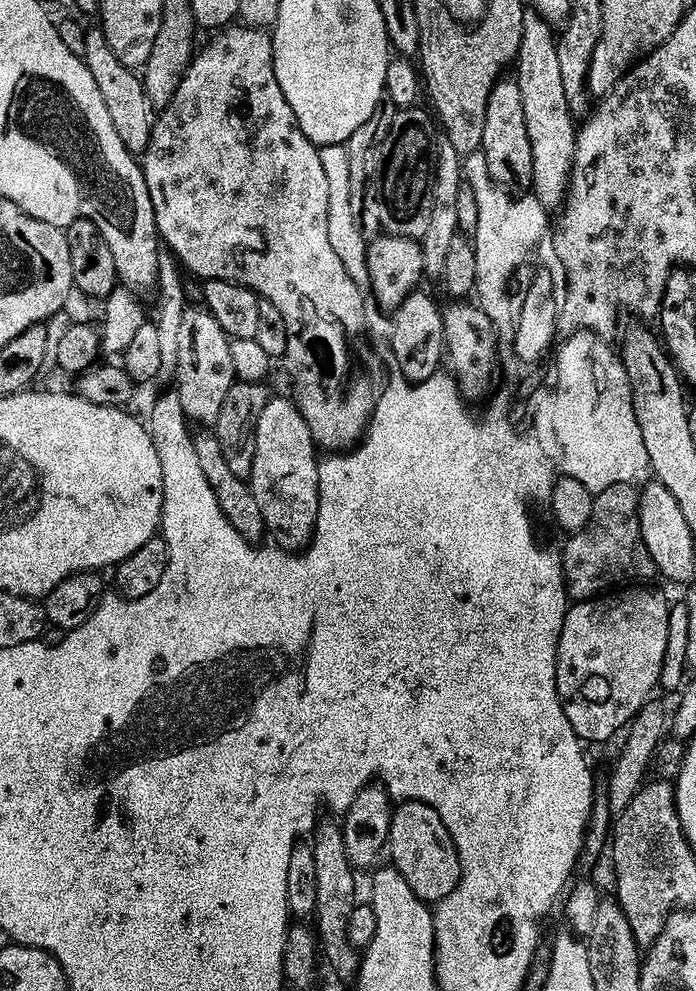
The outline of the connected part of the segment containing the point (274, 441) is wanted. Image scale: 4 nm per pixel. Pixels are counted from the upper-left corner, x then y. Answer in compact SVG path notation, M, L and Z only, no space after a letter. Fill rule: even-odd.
M269 399L256 418L256 449L250 487L262 509L267 535L272 535L281 549L300 550L311 541L316 531L320 509L320 460L316 456L318 445L306 418L301 415L299 407L288 400Z

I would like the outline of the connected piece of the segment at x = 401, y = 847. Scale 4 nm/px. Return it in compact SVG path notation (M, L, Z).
M404 802L395 809L390 820L386 848L389 853L392 851L391 867L400 871L402 878L406 878L406 886L410 886L410 890L414 890L416 897L423 900L425 904L435 906L447 901L451 897L448 895L452 891L455 893L459 889L462 875L460 871L460 855L454 846L452 836L442 822L442 818L428 804Z

